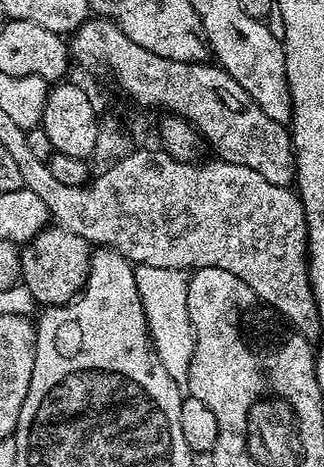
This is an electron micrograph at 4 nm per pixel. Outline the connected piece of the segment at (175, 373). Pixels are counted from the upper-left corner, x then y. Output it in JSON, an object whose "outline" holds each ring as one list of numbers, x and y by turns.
{"outline":[[137,265,134,269,134,284,138,284,138,296,148,321,148,337,152,339,158,360,162,360,162,368,170,372,170,380,182,388,188,385,190,360,194,356,194,336,186,308,189,277,189,271,174,268]]}

